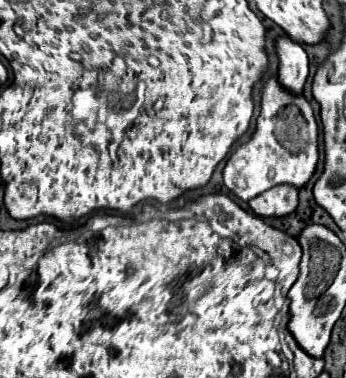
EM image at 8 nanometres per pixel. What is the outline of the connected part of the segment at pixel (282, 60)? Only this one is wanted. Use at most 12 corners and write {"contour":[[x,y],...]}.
{"contour":[[277,40],[279,84],[303,94],[309,60],[303,46]]}

